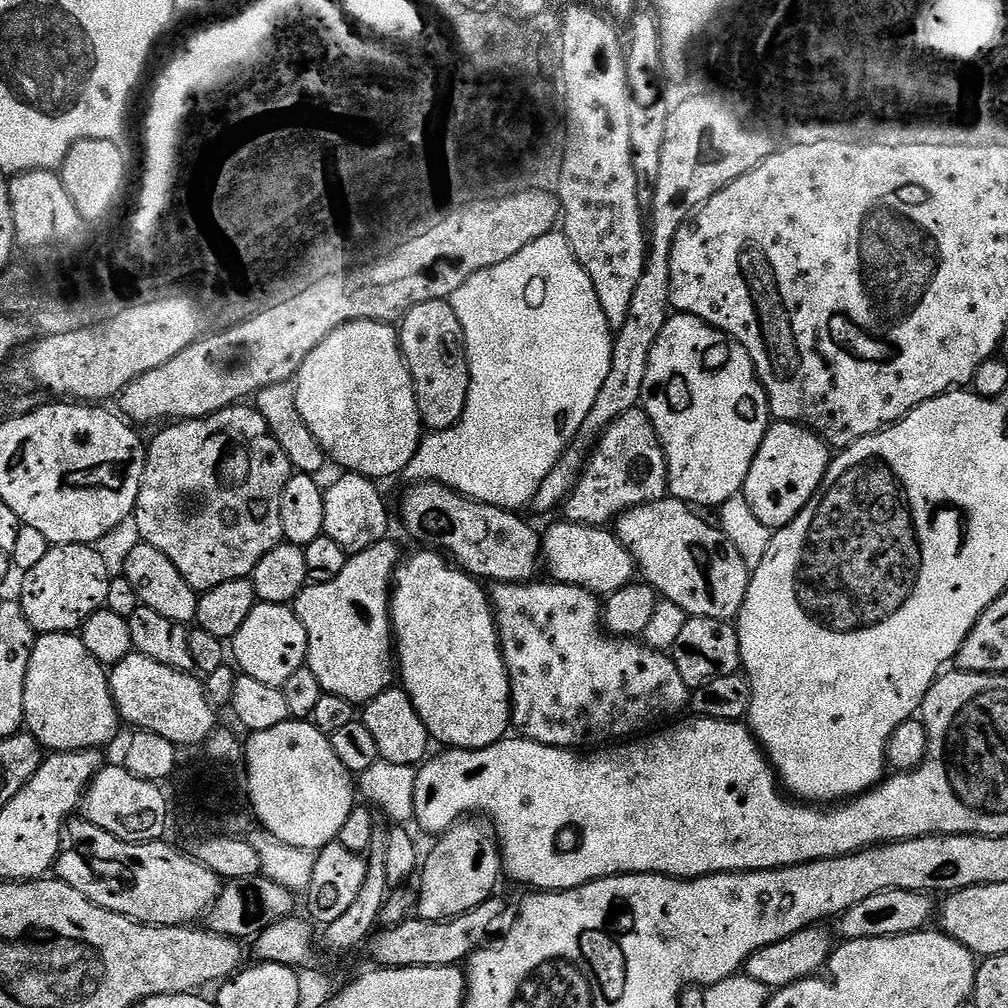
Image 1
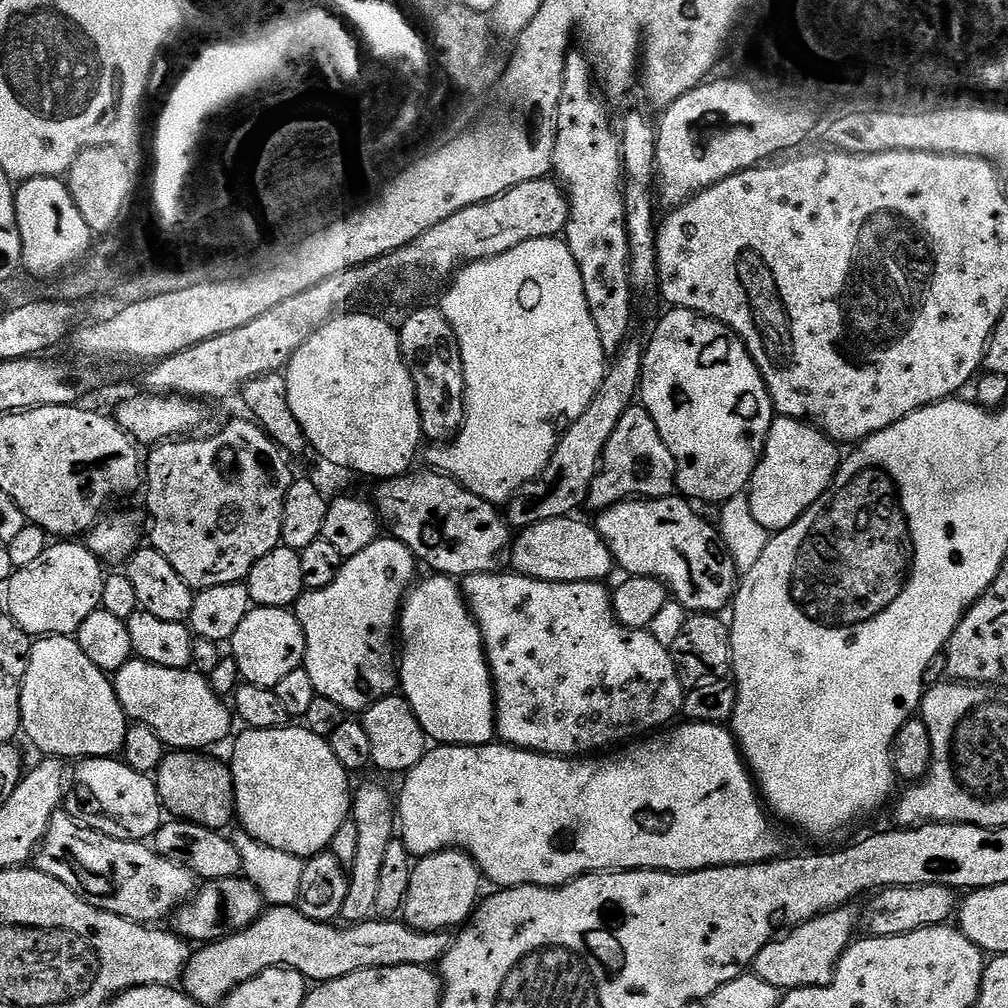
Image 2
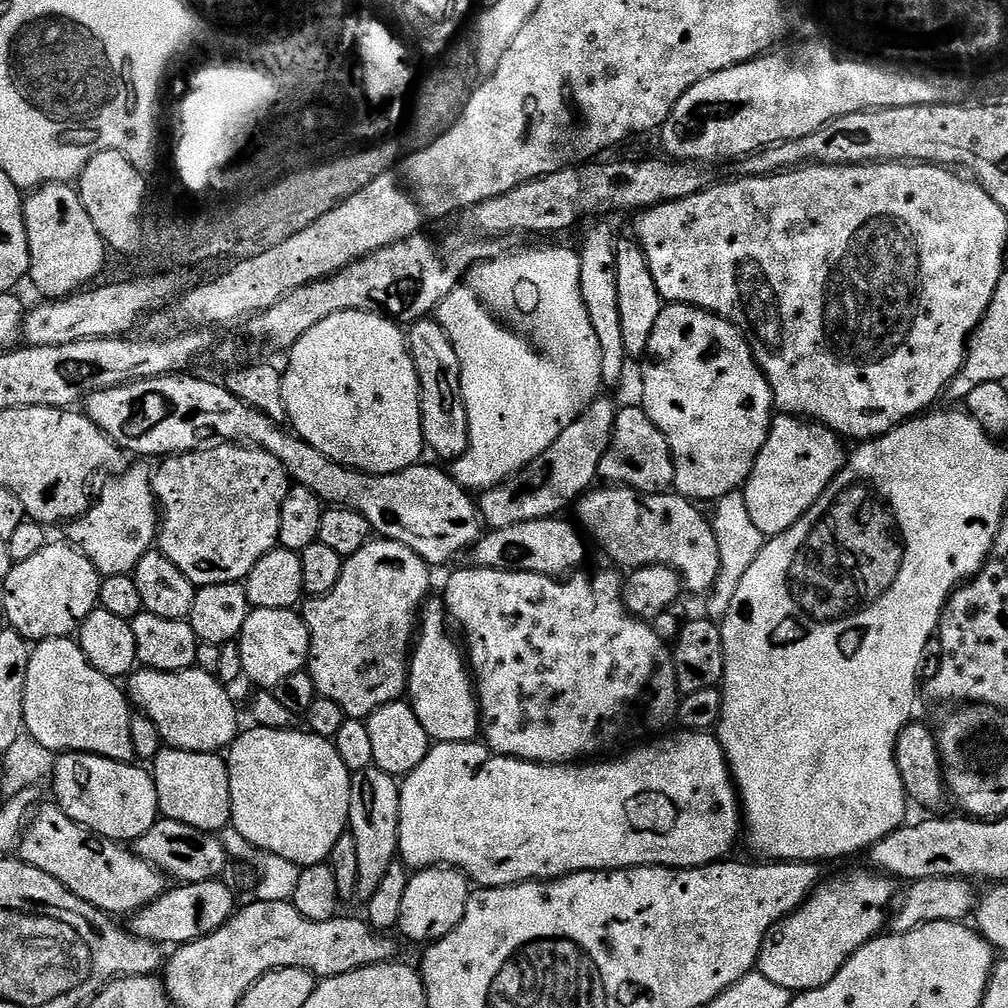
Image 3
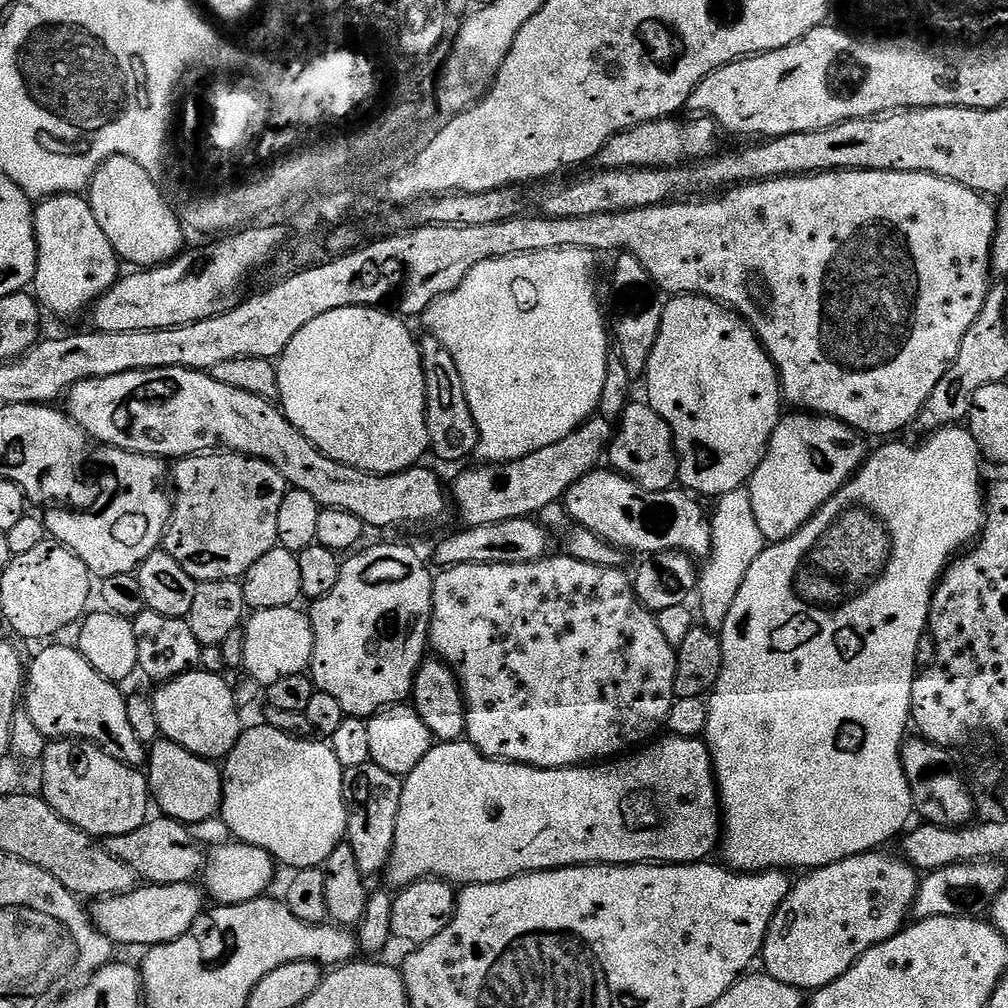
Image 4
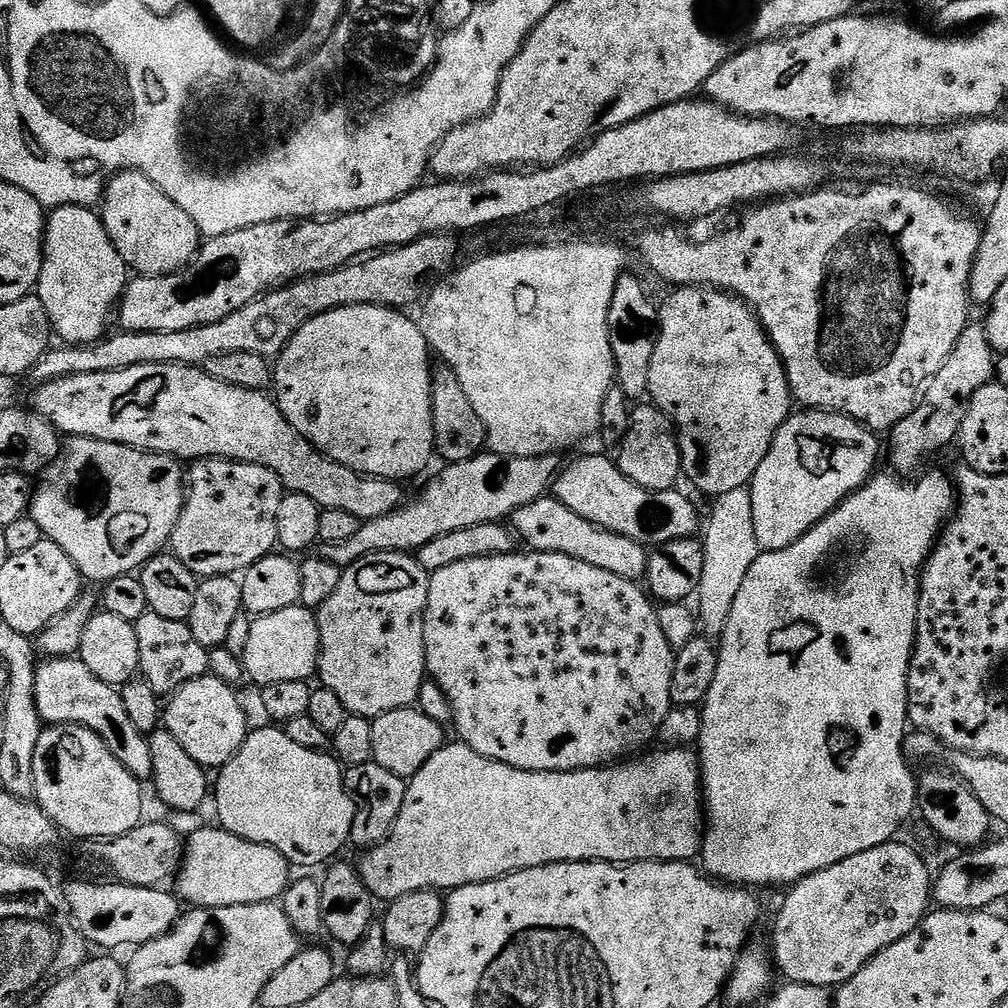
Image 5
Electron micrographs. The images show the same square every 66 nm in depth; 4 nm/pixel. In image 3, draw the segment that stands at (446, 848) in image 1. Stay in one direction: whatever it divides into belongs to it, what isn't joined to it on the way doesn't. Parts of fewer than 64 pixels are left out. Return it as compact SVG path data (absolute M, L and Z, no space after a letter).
M451 866L421 868L413 871L408 877L406 895L400 907L400 923L398 932L419 946L427 946L434 940L440 940L466 914L466 902L470 895L470 881L463 872Z

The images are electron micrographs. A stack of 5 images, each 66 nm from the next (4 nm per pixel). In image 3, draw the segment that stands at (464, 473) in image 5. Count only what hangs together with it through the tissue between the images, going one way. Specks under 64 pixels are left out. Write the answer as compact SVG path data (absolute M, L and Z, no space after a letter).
M603 396L593 400L577 420L570 422L570 426L558 434L558 442L554 442L550 450L515 476L479 493L478 509L489 529L559 517L597 483L600 463L612 441L618 411L618 404Z

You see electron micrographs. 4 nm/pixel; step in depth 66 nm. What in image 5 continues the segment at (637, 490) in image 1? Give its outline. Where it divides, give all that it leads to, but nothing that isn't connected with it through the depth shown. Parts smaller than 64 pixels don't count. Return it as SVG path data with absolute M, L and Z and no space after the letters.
M640 402L631 409L630 426L626 438L618 445L618 463L622 474L638 486L651 492L671 492L682 480L680 466L680 439L676 437L677 427L660 408L651 402Z

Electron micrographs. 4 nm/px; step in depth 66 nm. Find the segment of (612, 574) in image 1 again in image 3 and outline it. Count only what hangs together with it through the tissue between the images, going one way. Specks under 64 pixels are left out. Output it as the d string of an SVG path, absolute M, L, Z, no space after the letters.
M568 518L518 522L514 526L485 531L470 549L471 563L478 568L493 568L494 570L506 570L507 572L537 572L538 574L563 578L577 571L583 565L580 563L588 556L588 548L584 545L584 540L586 541L585 533L571 519L569 519L570 521L564 519Z

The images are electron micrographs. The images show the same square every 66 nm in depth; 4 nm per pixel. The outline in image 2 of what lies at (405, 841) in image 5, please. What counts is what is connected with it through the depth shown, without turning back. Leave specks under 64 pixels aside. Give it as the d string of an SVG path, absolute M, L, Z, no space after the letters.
M680 722L659 734L649 735L633 743L629 752L621 756L604 758L569 758L546 756L543 752L527 752L510 744L493 742L479 748L463 746L436 746L425 752L421 760L403 777L404 789L398 792L398 832L413 857L429 856L435 852L463 850L479 866L483 879L497 889L521 888L529 884L539 888L559 888L577 876L590 872L614 872L617 870L651 870L654 872L697 872L707 868L721 868L735 864L762 864L777 859L785 851L780 841L777 825L770 819L758 785L745 759L740 755L736 737L722 724L694 724Z

